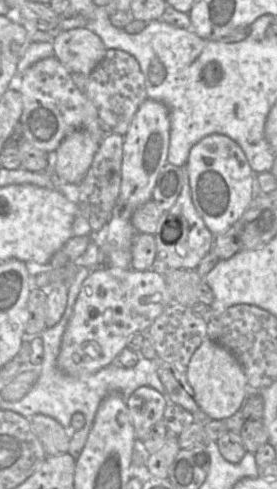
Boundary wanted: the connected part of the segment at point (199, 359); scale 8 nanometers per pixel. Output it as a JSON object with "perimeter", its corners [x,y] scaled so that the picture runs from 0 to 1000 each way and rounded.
{"perimeter":[[[744,689],[697,722],[675,751],[675,777],[697,793],[704,820],[733,849],[801,859],[845,849],[884,812],[895,783],[877,751],[816,710]]]}

